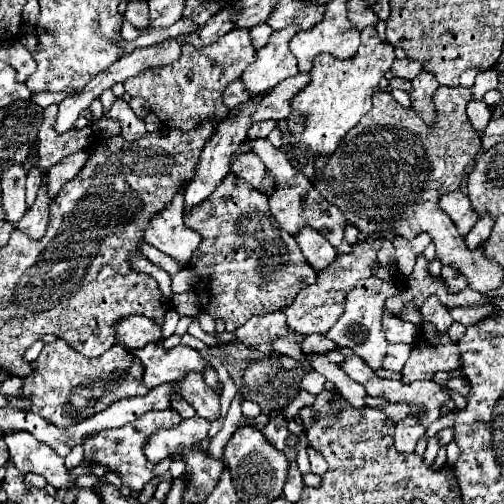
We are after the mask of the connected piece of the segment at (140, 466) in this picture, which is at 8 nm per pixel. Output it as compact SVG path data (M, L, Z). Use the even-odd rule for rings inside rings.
M163 410L163 412L147 412L141 418L125 424L123 428L113 428L113 430L105 430L93 438L87 438L87 442L83 444L85 448L85 460L109 466L109 470L117 472L123 480L123 484L127 484L133 492L135 490L143 490L143 486L153 478L153 464L145 458L143 454L143 444L145 440L159 428L173 428L181 422L181 416L175 410Z

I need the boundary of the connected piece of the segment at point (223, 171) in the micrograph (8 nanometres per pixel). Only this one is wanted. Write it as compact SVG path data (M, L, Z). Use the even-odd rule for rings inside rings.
M263 94L253 96L251 106L239 106L239 114L235 114L235 118L225 118L223 126L219 126L219 130L215 130L215 134L209 138L209 142L203 148L203 154L199 158L195 178L191 178L191 182L185 190L185 210L191 210L193 206L201 204L219 186L219 182L223 182L223 178L229 174L231 156L239 148L239 144L247 138L247 130L251 126L251 116L255 114L255 106L259 106L259 98L263 98Z

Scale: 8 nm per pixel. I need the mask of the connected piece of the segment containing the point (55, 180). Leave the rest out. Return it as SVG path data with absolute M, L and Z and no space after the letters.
M79 150L75 154L65 156L61 162L57 162L55 166L51 166L47 170L47 190L51 194L51 198L55 198L55 194L59 194L59 190L63 188L65 182L69 182L71 178L75 178L75 174L79 174L79 170L85 166L89 158L89 150Z

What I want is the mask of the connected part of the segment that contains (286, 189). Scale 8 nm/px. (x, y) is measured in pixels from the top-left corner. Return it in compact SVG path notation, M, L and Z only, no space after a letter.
M251 140L251 152L259 156L259 160L267 166L267 170L273 174L275 178L275 192L269 198L269 206L271 206L271 214L275 216L275 220L281 224L283 230L287 230L289 234L295 234L299 228L303 226L311 226L315 228L323 238L327 238L337 252L347 252L351 250L351 244L347 244L343 240L343 230L345 230L345 218L343 212L329 204L307 180L307 176L301 170L295 170L289 162L289 158L285 156L283 150L277 150L269 140Z

